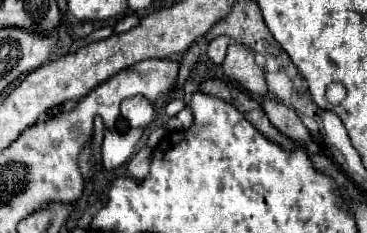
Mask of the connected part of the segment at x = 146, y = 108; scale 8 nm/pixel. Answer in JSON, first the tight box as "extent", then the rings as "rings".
{"extent":[120,96,154,128],"rings":[[[134,96],[122,102],[122,110],[120,114],[128,120],[128,124],[132,128],[146,128],[152,124],[154,118],[154,108],[152,102],[142,98],[142,96]]]}

